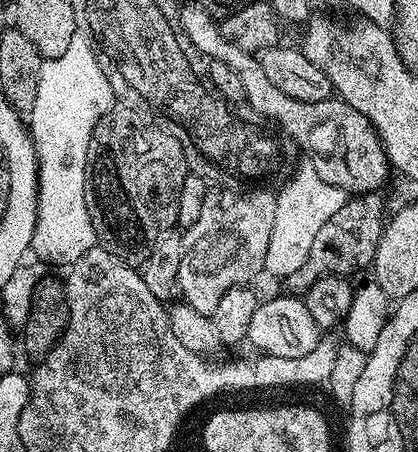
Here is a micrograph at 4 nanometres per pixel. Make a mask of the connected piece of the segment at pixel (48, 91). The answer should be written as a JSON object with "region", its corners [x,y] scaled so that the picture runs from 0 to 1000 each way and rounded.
{"region":[[[179,77],[156,119],[103,135],[89,226],[79,226],[69,259],[84,347],[93,354],[93,436],[74,549],[144,593],[167,591],[199,560],[230,546],[222,491],[203,456],[213,305],[222,279],[275,228],[261,173],[251,173],[206,80]]]}

